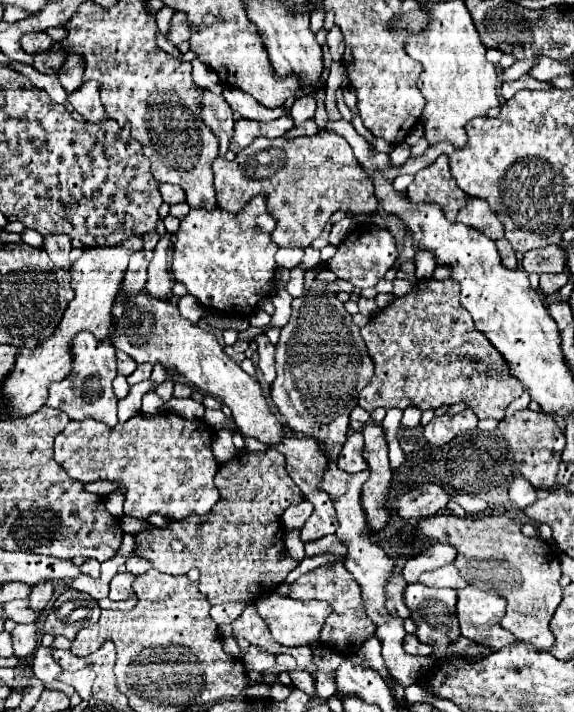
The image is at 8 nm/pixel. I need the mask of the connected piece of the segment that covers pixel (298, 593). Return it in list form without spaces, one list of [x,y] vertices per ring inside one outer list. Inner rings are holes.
[[[324,564],[318,570],[312,570],[304,576],[300,576],[292,588],[290,588],[290,598],[298,600],[326,600],[332,606],[332,614],[328,616],[328,626],[322,626],[320,642],[322,646],[330,650],[340,650],[336,654],[344,656],[354,656],[356,650],[366,642],[370,634],[374,634],[376,626],[370,622],[366,608],[362,606],[362,596],[360,596],[360,586],[354,582],[354,576],[344,568],[344,564]]]

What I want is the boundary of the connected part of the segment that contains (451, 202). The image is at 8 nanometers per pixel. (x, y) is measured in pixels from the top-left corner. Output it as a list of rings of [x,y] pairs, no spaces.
[[[438,158],[432,166],[420,170],[414,182],[408,186],[408,198],[416,204],[436,202],[442,206],[448,220],[456,220],[458,210],[466,204],[466,194],[458,188],[450,174],[448,158]]]

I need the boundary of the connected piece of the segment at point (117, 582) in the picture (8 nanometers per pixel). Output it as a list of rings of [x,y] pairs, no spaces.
[[[124,572],[124,574],[116,574],[110,582],[110,600],[126,600],[134,590],[132,590],[132,584],[134,584],[134,576],[130,572]]]

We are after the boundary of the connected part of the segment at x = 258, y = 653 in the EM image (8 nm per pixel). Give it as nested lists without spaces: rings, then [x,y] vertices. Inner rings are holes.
[[[250,646],[244,656],[244,664],[252,666],[258,672],[268,672],[274,666],[274,662],[276,662],[276,656],[262,650],[260,646]]]

